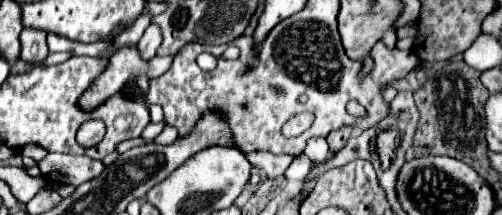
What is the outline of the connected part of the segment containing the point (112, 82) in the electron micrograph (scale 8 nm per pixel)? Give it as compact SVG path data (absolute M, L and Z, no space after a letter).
M125 47L117 51L109 59L107 69L97 79L97 85L89 87L81 95L81 109L95 111L101 101L107 101L107 97L111 97L113 93L119 93L131 75L139 75L139 73L147 73L149 77L163 75L169 69L171 61L173 57L155 57L147 63L139 55L135 55L133 47Z

